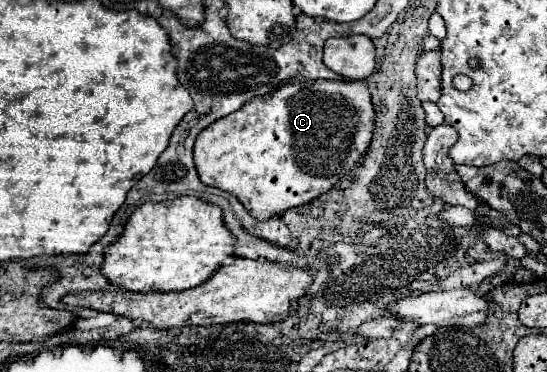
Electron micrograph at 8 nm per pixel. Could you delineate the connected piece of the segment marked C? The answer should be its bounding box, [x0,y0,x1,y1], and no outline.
[193,80,375,220]

